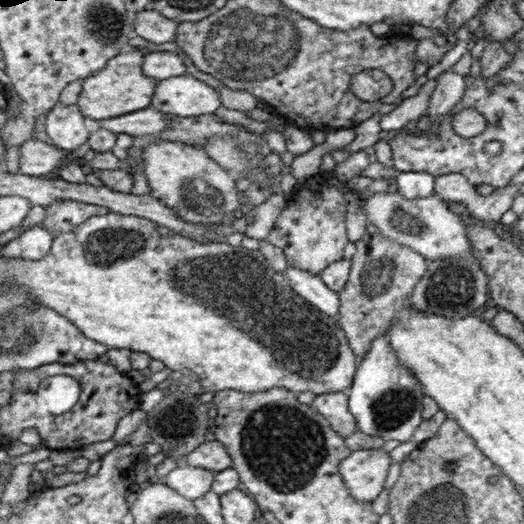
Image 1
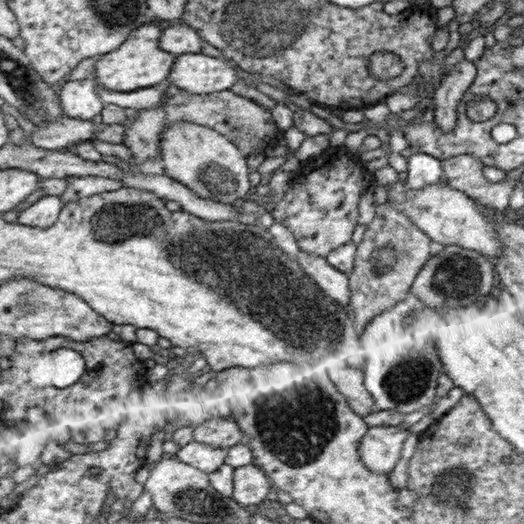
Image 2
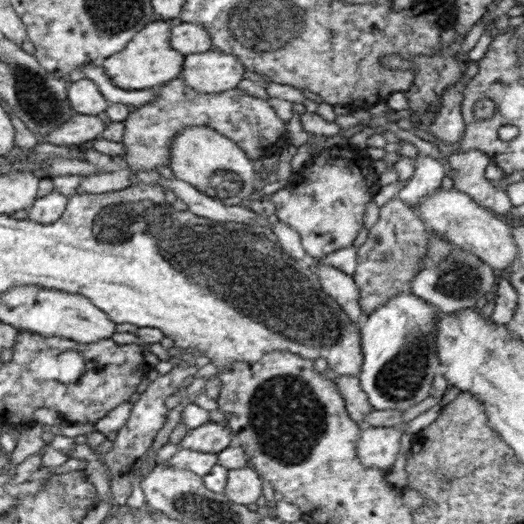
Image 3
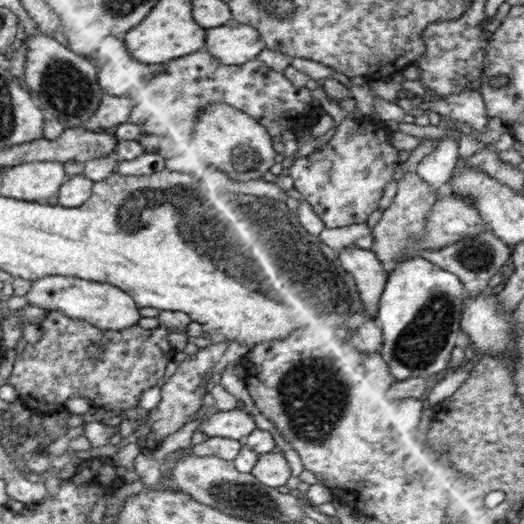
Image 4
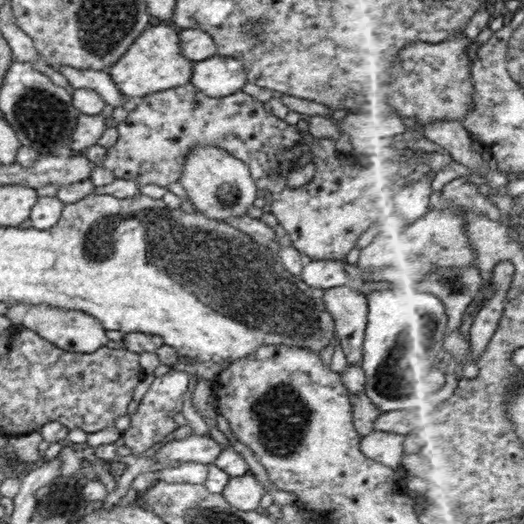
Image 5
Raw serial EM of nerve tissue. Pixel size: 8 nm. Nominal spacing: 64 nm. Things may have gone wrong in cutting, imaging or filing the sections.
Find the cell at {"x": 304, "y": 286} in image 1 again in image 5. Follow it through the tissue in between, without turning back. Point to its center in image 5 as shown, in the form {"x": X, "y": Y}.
{"x": 349, "y": 308}

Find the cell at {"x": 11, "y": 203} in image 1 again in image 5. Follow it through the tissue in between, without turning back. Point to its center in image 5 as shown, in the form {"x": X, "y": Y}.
{"x": 5, "y": 206}

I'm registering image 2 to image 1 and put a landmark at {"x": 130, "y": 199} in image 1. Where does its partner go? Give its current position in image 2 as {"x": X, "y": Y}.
{"x": 141, "y": 174}

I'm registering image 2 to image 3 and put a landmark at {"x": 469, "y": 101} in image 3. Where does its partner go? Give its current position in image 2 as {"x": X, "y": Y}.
{"x": 464, "y": 103}

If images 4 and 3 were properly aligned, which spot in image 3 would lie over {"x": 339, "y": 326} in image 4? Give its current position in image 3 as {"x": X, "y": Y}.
{"x": 321, "y": 353}

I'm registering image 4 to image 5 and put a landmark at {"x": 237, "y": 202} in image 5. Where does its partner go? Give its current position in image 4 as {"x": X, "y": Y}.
{"x": 255, "y": 169}

